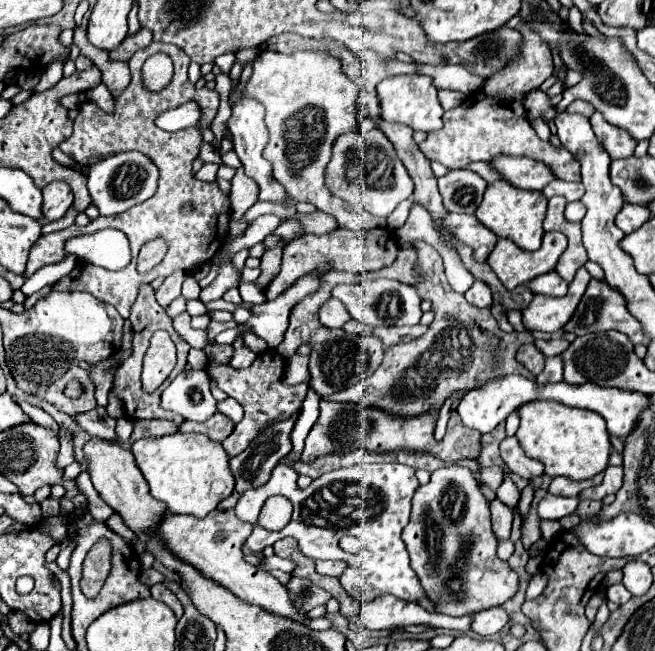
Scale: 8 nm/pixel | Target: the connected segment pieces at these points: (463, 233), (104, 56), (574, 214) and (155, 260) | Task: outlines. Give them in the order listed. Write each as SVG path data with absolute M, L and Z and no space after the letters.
M448 213L444 217L442 229L448 231L448 235L460 239L474 251L474 259L484 263L488 255L492 253L498 235L492 233L488 227L484 227L474 215L460 215L460 213Z
M82 27L74 29L73 43L80 47L80 51L96 63L96 67L102 71L102 83L108 87L108 91L118 97L130 83L130 71L126 63L114 63L106 51L100 51L98 47L90 45L86 39L86 30Z
M580 201L566 205L566 219L568 221L582 221L584 215L586 215L586 207Z
M152 239L148 243L144 243L144 247L140 249L140 255L138 255L138 271L142 275L146 275L152 267L156 267L164 255L166 255L166 243L164 239Z

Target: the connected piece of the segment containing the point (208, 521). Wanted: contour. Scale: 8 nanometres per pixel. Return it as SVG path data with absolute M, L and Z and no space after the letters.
M214 509L204 519L196 519L194 515L164 515L164 521L158 529L164 543L168 543L168 549L176 553L176 557L192 563L202 575L214 579L222 587L228 587L236 597L240 597L246 603L258 605L270 613L296 619L300 623L306 623L306 615L294 609L288 589L278 583L276 577L272 577L268 571L250 565L242 555L242 545L252 533L252 525L244 523L236 517L236 513L230 511L218 511Z

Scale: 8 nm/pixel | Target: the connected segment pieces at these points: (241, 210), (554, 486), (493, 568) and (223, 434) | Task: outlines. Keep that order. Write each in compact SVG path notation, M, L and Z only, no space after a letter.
M240 167L232 179L232 219L240 219L256 201L258 201L258 185L246 177L244 169Z
M602 473L596 475L594 479L586 479L586 481L572 481L568 477L554 477L548 491L552 495L562 495L562 497L578 497L584 489L588 487L596 487L602 483Z
M446 465L442 469L436 469L430 477L430 483L420 485L416 489L412 499L410 523L402 531L402 539L410 553L412 569L416 571L420 583L424 585L426 597L434 603L436 613L452 617L474 615L488 607L504 605L518 591L518 573L512 571L506 561L500 561L496 557L498 541L490 527L488 501L480 493L474 473L462 465Z
M216 411L208 421L204 423L194 423L194 421L184 421L180 425L180 431L186 433L186 431L194 431L194 433L202 433L202 435L208 435L208 439L216 441L216 443L222 443L234 429L234 423L220 411Z

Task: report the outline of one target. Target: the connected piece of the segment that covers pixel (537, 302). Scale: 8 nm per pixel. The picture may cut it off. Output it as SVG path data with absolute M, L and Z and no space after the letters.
M580 267L564 297L534 295L532 303L526 309L522 309L524 327L528 331L548 331L548 333L560 331L572 317L576 305L580 303L588 281L590 281L588 271Z

